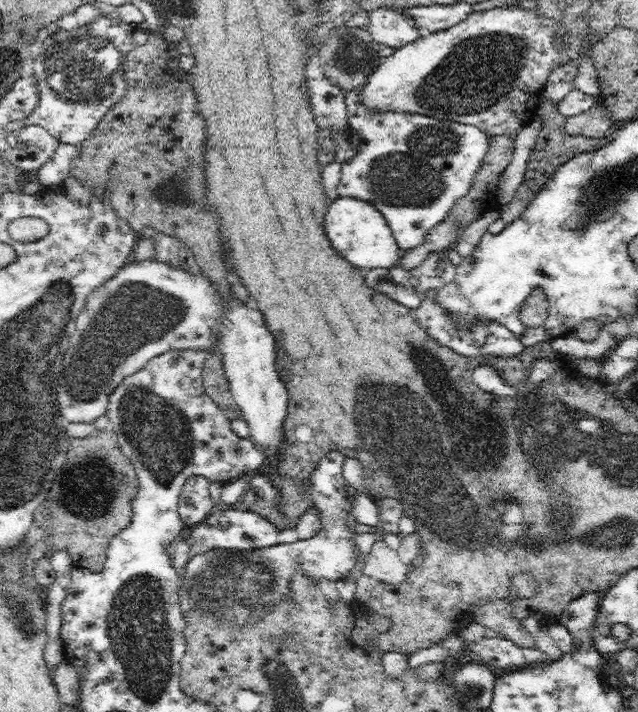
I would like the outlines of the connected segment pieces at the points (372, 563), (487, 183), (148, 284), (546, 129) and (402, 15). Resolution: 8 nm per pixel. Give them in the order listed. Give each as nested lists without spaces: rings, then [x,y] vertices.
[[[379,537],[373,544],[369,554],[365,556],[362,572],[374,582],[402,584],[406,580],[408,567],[400,560],[397,551],[390,549]]]
[[[498,135],[496,137],[490,137],[489,143],[489,150],[474,177],[474,182],[472,182],[468,194],[462,196],[447,215],[447,218],[454,218],[454,221],[460,223],[462,227],[469,226],[472,222],[475,222],[481,216],[485,216],[492,210],[500,211],[502,209],[502,206],[498,203],[497,185],[500,181],[500,176],[502,176],[502,173],[504,173],[504,170],[510,164],[513,150],[515,149],[515,139],[506,137],[506,135]]]
[[[131,259],[126,266],[118,269],[116,275],[114,275],[110,280],[101,284],[96,290],[93,290],[86,299],[85,305],[82,310],[78,313],[76,320],[76,331],[70,337],[70,344],[66,349],[66,354],[63,360],[63,369],[60,378],[57,380],[57,399],[59,400],[59,405],[61,408],[61,420],[64,423],[70,422],[95,422],[99,416],[106,415],[108,398],[110,394],[114,392],[114,389],[124,380],[124,378],[138,372],[151,358],[155,356],[160,356],[170,350],[206,350],[210,351],[210,348],[215,346],[219,352],[221,352],[223,367],[225,370],[225,375],[227,381],[229,382],[229,389],[233,394],[233,399],[235,404],[239,406],[241,410],[241,418],[248,423],[249,437],[252,442],[261,448],[265,452],[265,456],[274,458],[280,452],[280,449],[285,445],[284,430],[285,420],[288,414],[288,393],[286,392],[286,387],[281,381],[277,371],[277,352],[274,337],[270,333],[270,330],[266,327],[266,322],[263,319],[263,315],[256,308],[254,301],[249,298],[248,304],[244,305],[240,301],[232,298],[228,302],[228,308],[222,308],[222,305],[218,305],[218,296],[215,296],[214,285],[210,284],[210,281],[206,280],[204,275],[200,274],[198,276],[188,273],[184,269],[180,269],[179,266],[171,266],[170,264],[163,264],[162,262],[157,262],[156,260],[149,259],[142,262],[136,262]]]
[[[540,100],[537,116],[541,118],[542,128],[538,132],[538,138],[534,142],[534,148],[528,158],[526,166],[526,185],[534,194],[538,193],[554,171],[570,158],[586,151],[595,151],[600,148],[604,140],[599,137],[586,137],[584,135],[570,135],[565,129],[565,118],[562,117],[558,107],[550,100]]]
[[[392,6],[371,10],[366,29],[376,42],[388,44],[394,49],[402,48],[420,36],[414,19],[402,9]]]

